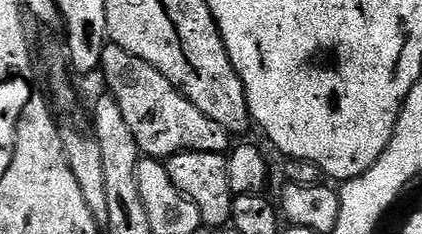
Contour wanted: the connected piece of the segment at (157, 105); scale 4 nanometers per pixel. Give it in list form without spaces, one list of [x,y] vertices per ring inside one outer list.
[[[107,44],[103,48],[100,73],[105,74],[108,93],[119,104],[119,112],[123,112],[123,120],[127,120],[127,128],[131,128],[131,136],[135,136],[135,144],[144,157],[168,160],[185,150],[225,154],[230,149],[229,131],[203,116],[203,112],[184,98],[167,76],[147,64],[147,60],[139,60],[139,56],[131,56],[131,52]]]

